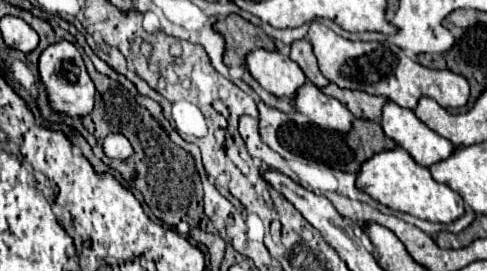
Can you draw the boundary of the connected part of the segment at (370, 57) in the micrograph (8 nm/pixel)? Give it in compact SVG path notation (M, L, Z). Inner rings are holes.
M312 22L310 24L310 32L308 32L308 40L314 46L314 54L318 58L320 64L320 72L334 84L338 84L340 88L350 88L350 90L364 90L368 94L374 96L386 96L388 100L396 102L402 108L410 108L414 110L420 98L434 98L442 108L460 108L466 106L468 98L470 98L470 86L464 80L464 76L456 76L454 72L440 72L440 70L430 70L414 60L410 60L398 46L390 44L390 42L352 42L346 40L342 36L338 36L336 32L332 32L328 26L320 24L320 22Z

